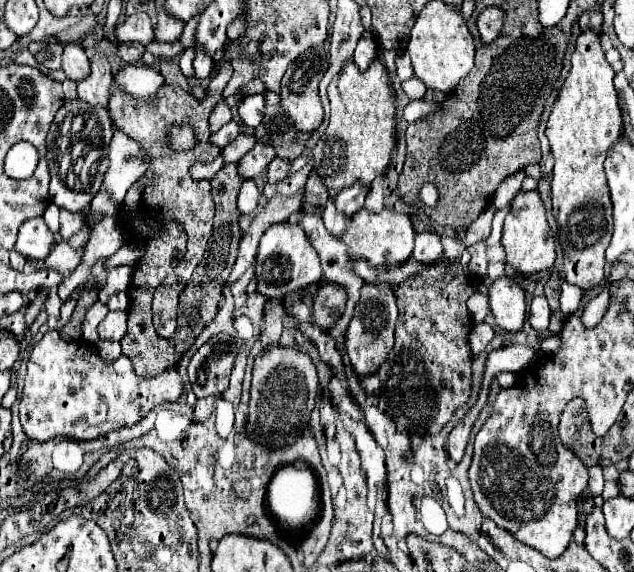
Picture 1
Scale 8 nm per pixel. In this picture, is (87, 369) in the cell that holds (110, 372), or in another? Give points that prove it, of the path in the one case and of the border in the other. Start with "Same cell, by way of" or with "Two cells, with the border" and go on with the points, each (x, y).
Same cell, by way of (105, 377)

